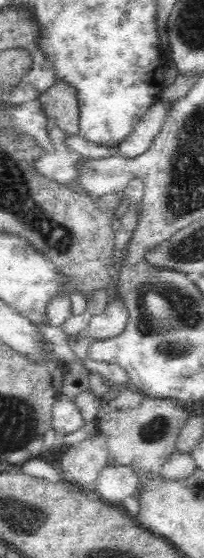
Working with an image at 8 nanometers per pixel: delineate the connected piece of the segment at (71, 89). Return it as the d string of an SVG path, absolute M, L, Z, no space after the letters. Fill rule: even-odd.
M60 81L40 99L46 105L48 115L58 121L58 127L62 127L68 135L80 135L80 99L74 85Z

